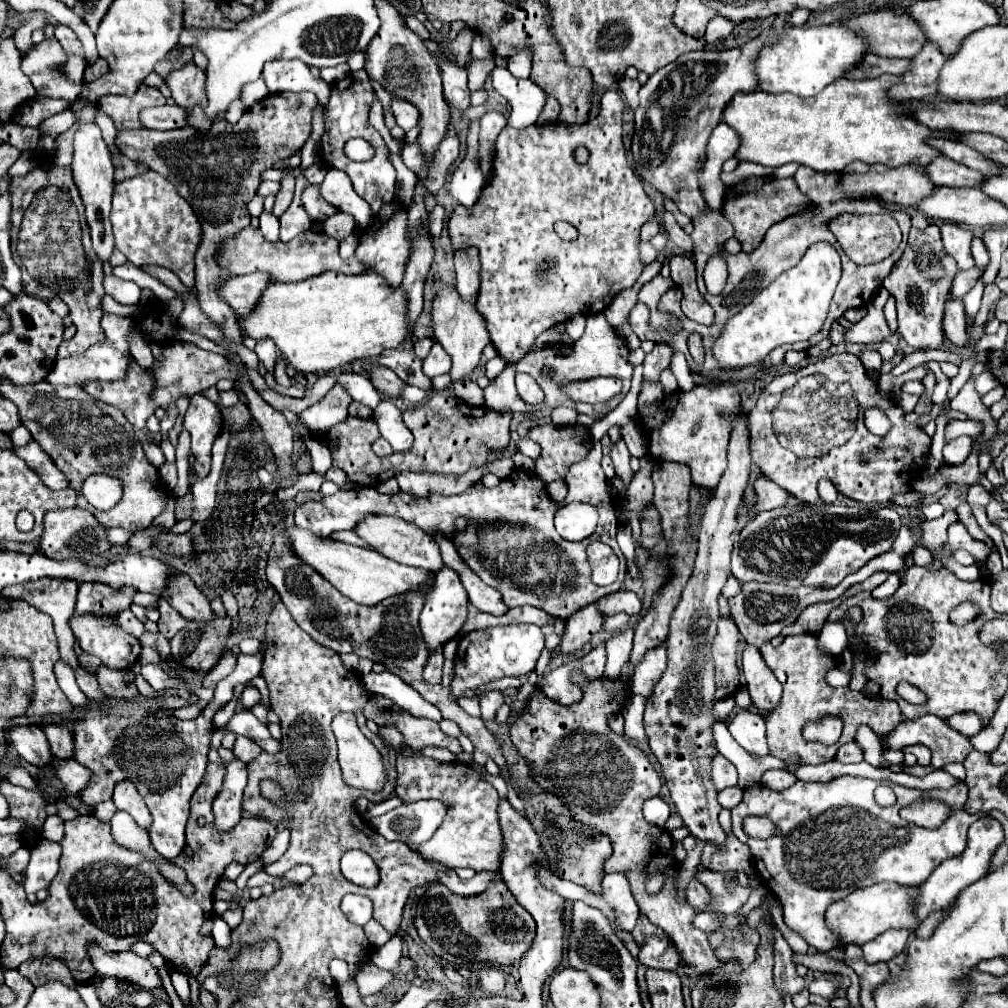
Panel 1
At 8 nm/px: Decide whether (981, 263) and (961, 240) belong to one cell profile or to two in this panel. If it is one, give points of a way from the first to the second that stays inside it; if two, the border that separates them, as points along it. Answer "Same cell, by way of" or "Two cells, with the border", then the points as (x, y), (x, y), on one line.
Two cells, with the border (975, 266), (975, 260), (972, 254), (972, 240), (976, 236)

